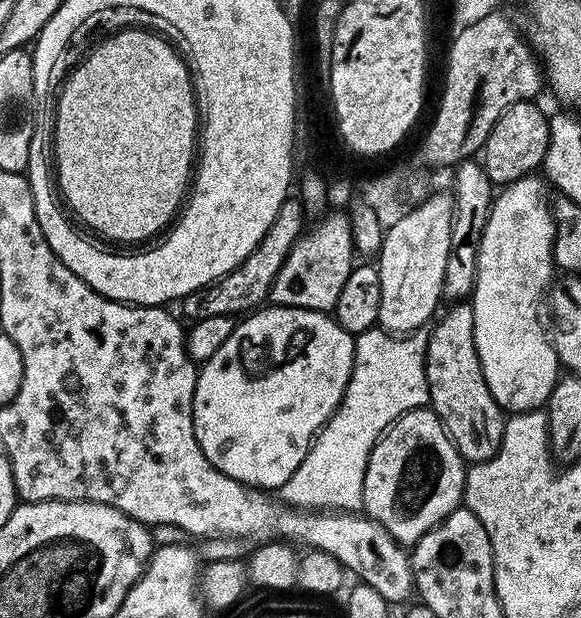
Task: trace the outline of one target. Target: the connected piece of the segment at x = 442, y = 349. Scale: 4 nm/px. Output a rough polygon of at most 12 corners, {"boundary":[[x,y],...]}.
{"boundary":[[470,304],[427,338],[429,408],[464,462],[499,450],[505,413],[485,383]]}

